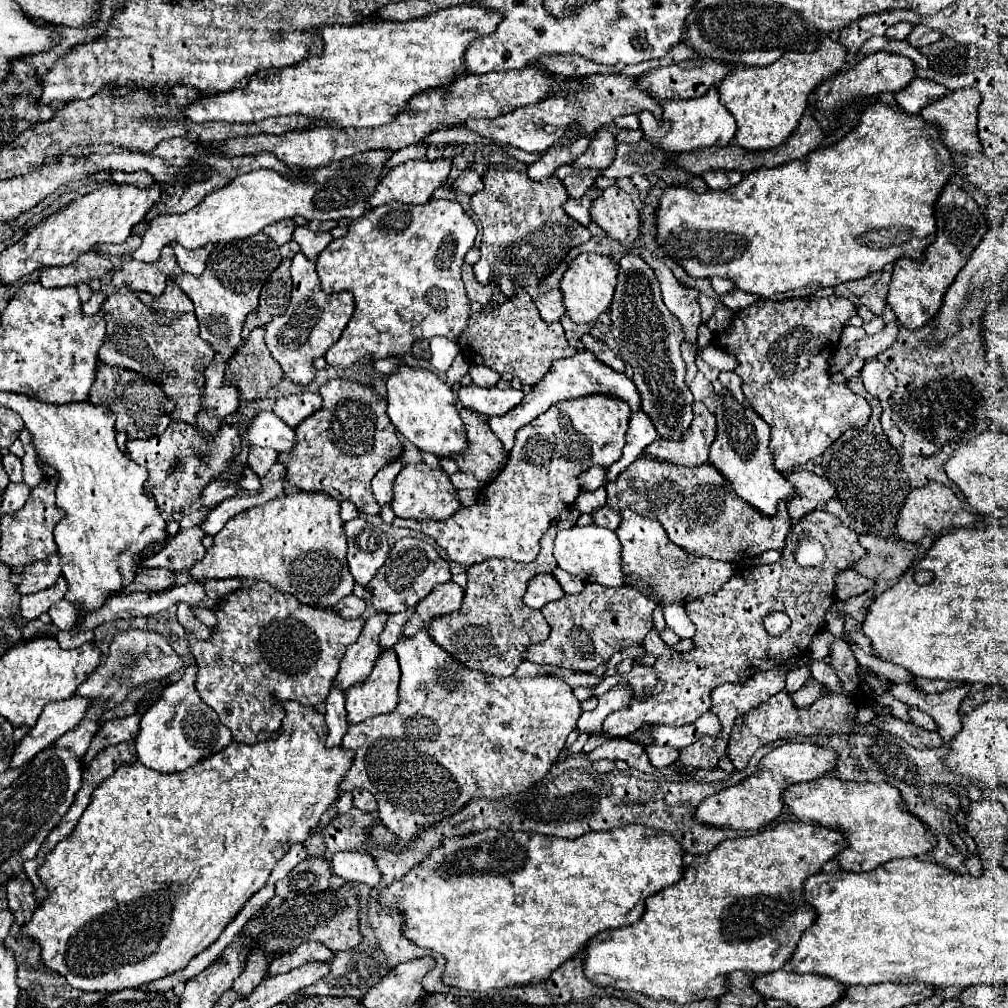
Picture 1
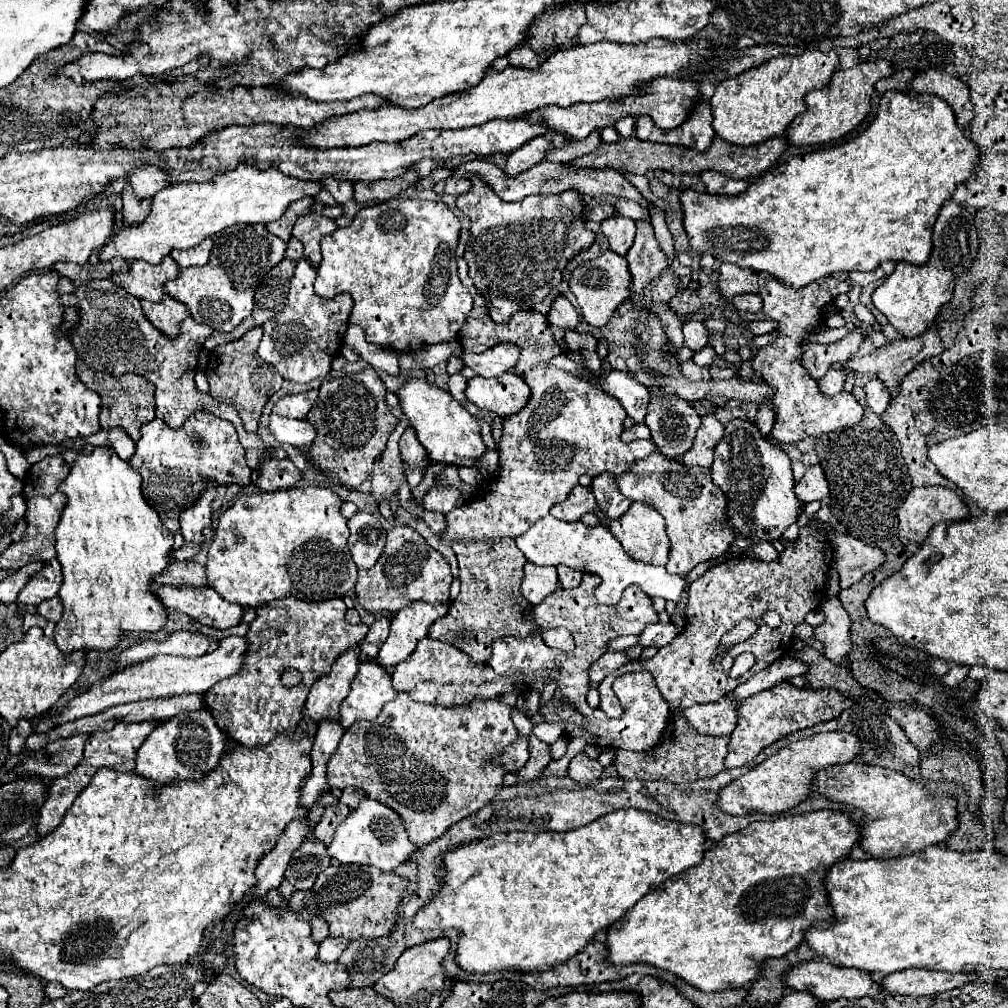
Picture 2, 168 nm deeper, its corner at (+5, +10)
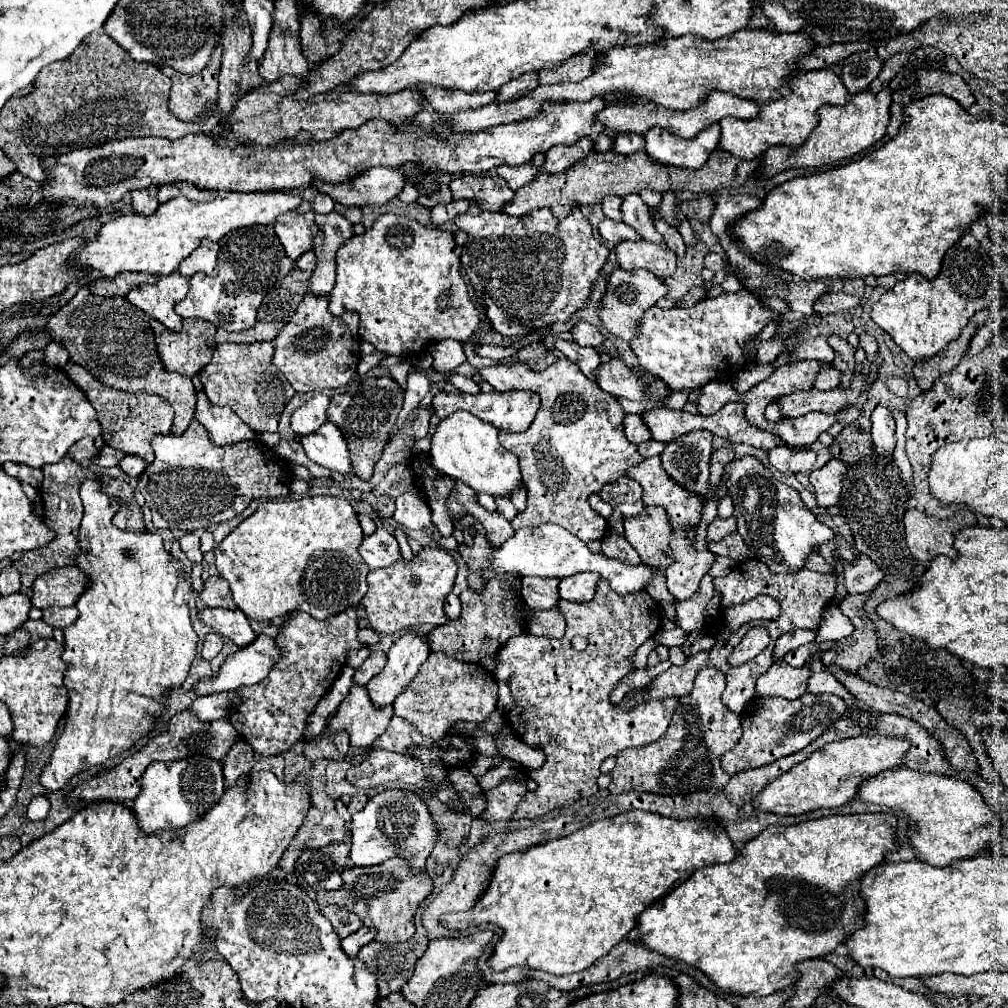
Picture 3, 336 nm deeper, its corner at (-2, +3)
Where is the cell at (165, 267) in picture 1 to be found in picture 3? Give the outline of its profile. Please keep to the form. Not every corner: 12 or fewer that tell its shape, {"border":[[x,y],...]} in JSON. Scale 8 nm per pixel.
{"border":[[174,271],[126,299],[178,331],[174,305],[188,293],[188,279]]}

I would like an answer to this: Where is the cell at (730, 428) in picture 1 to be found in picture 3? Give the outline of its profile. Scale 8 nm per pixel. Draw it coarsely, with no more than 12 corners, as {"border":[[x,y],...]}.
{"border":[[752,455],[722,481],[738,533],[772,573],[834,539]]}

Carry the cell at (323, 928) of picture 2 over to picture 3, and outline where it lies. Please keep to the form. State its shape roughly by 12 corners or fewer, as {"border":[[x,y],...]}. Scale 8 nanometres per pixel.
{"border":[[324,907],[340,939],[362,927],[354,913],[340,907]]}

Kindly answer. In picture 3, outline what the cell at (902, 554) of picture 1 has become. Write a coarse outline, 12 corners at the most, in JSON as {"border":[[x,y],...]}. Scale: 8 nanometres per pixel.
{"border":[[866,555],[842,559],[850,595],[870,593],[884,579]]}

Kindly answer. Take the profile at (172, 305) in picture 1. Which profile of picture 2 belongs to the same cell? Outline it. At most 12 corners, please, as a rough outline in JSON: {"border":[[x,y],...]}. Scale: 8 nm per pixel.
{"border":[[177,300],[141,302],[149,322],[167,338],[179,336],[179,326],[191,316]]}

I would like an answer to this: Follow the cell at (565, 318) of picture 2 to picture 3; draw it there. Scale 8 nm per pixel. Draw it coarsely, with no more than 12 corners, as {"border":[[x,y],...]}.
{"border":[[578,321],[572,327],[580,345],[600,345],[604,337],[594,325]]}

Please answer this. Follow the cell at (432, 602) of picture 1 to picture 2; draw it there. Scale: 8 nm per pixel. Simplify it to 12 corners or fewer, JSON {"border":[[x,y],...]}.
{"border":[[411,604],[391,620],[377,664],[393,672],[447,606]]}

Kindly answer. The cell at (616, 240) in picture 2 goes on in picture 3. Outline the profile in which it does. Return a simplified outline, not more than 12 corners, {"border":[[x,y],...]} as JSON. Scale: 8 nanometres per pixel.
{"border":[[624,241],[614,247],[622,269],[648,269],[658,279],[676,271],[666,245]]}

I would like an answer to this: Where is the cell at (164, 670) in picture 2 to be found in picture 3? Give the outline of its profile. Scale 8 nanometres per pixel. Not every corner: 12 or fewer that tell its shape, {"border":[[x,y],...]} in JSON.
{"border":[[272,637],[230,653],[194,695],[260,683],[280,659]]}

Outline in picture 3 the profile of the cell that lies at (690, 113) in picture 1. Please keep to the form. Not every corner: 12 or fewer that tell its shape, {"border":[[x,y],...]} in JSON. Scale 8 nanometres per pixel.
{"border":[[714,123],[692,139],[654,127],[644,151],[654,161],[698,169],[720,141]]}

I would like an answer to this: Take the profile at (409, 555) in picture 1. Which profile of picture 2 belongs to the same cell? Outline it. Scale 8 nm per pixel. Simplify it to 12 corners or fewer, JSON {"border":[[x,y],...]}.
{"border":[[411,526],[359,570],[363,610],[451,604],[449,562]]}

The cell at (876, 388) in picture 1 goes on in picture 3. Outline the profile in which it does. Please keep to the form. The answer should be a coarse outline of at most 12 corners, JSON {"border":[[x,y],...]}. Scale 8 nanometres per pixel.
{"border":[[886,405],[872,411],[872,441],[894,451],[894,417]]}

